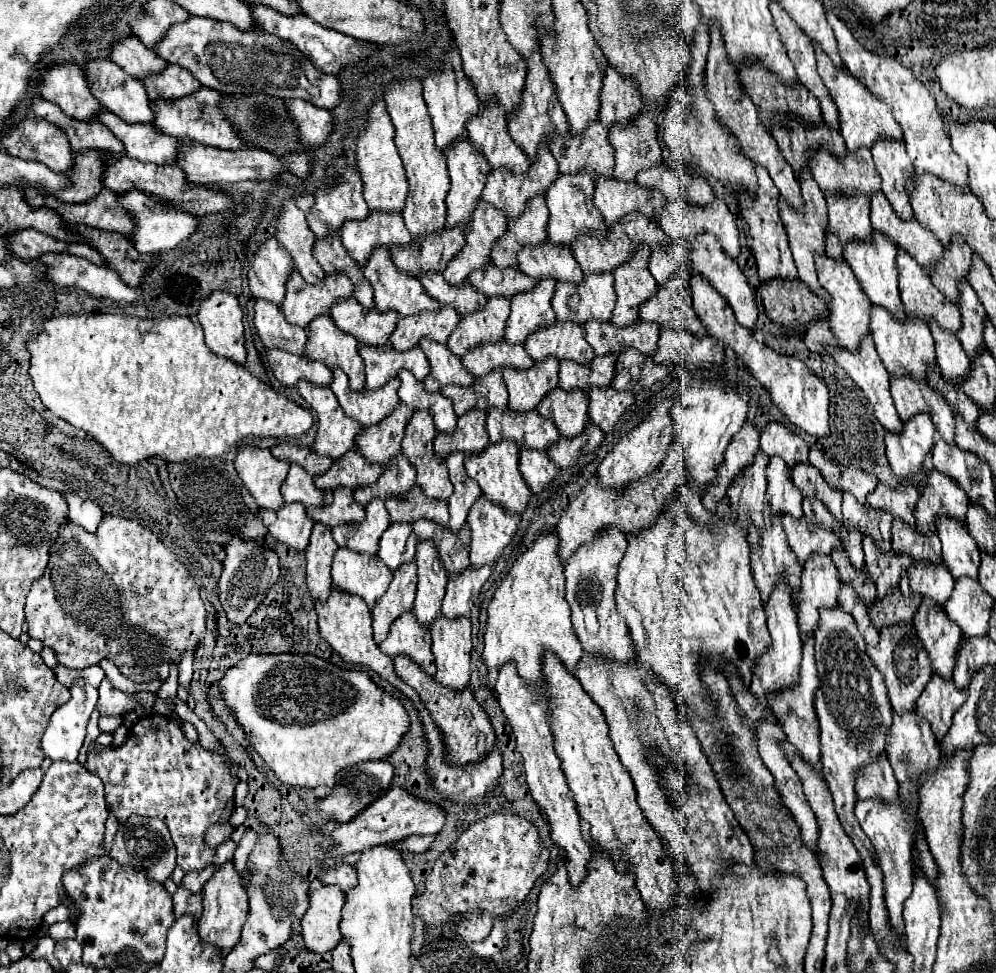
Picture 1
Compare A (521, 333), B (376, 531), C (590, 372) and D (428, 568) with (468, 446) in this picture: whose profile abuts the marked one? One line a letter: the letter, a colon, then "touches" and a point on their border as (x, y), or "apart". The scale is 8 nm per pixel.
A: apart
B: apart
C: apart
D: apart

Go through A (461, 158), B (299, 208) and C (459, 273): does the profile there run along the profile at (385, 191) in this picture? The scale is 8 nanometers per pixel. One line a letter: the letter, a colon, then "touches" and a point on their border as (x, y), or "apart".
A: apart
B: apart
C: apart

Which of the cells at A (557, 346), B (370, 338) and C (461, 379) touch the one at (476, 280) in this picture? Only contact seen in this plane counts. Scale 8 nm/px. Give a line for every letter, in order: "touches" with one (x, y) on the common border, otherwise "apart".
A: apart
B: apart
C: apart

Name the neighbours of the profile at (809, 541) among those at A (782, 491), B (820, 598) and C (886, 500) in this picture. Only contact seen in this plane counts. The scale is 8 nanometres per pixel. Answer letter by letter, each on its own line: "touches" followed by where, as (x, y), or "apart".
A: touches (791, 516)
B: touches (814, 555)
C: apart

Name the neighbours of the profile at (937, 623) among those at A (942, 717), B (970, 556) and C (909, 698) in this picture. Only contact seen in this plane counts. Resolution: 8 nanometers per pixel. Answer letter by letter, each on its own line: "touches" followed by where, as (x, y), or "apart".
A: touches (942, 677)
B: apart
C: touches (923, 647)

